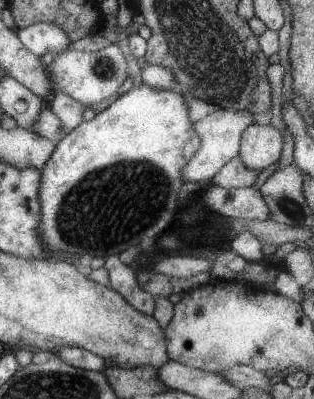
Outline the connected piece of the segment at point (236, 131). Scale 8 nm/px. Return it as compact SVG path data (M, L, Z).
M219 108L214 113L194 121L195 132L199 134L199 152L189 160L189 164L183 168L183 180L185 182L203 182L205 186L210 183L215 175L229 164L235 156L240 156L242 150L242 134L256 121L253 113L247 110L225 110Z

